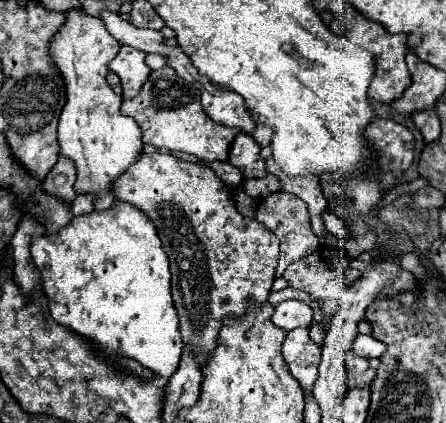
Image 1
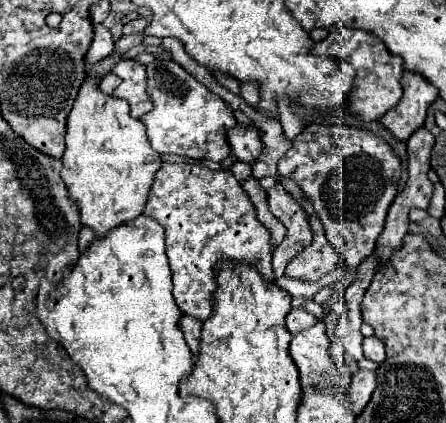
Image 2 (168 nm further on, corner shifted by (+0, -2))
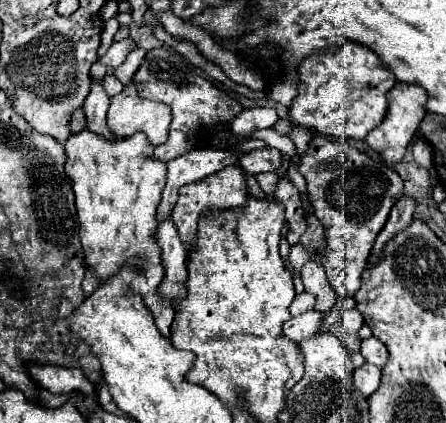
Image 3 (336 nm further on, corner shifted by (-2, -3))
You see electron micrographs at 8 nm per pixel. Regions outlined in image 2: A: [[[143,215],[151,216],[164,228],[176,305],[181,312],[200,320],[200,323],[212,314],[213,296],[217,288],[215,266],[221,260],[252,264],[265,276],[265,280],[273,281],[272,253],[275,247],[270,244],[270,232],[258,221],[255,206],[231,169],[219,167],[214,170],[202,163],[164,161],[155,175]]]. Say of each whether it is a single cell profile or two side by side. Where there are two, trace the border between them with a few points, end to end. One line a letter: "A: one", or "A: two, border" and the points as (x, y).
A: one

